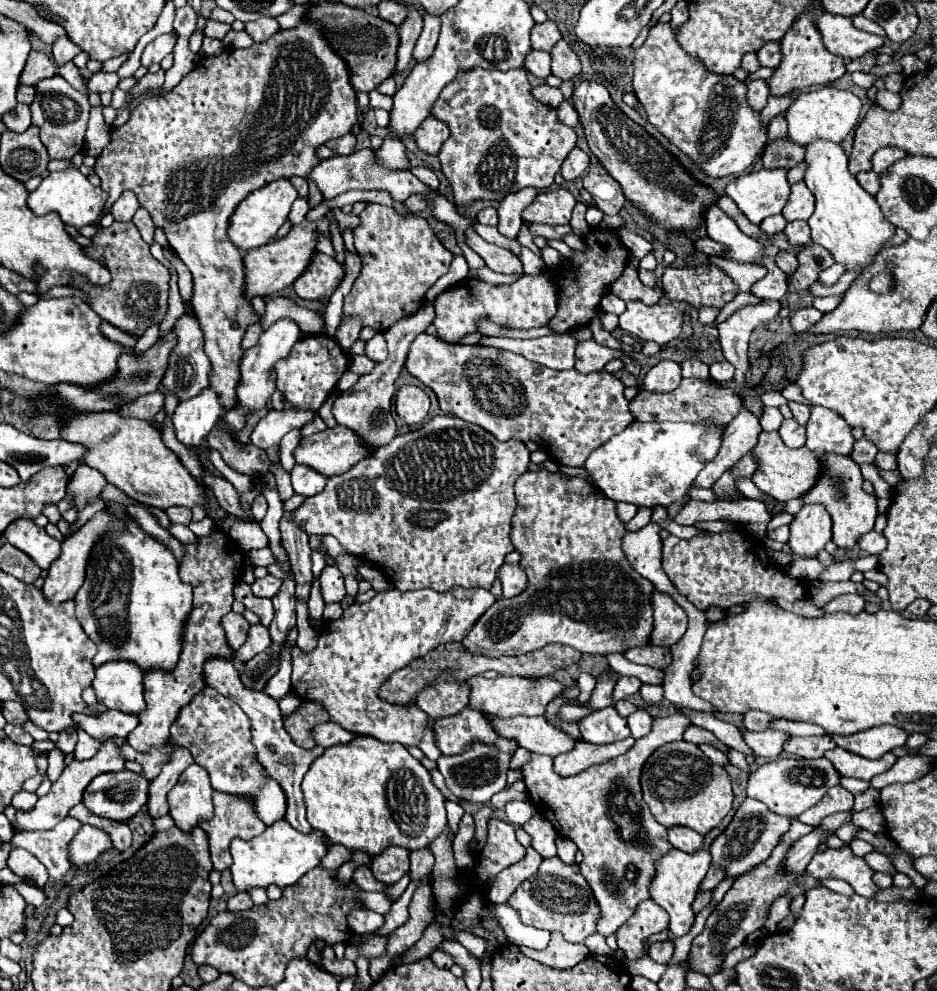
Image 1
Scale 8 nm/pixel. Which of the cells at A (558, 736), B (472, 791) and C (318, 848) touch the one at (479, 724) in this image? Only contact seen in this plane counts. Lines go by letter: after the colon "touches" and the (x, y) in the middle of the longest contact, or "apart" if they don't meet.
A: touches (501, 733)
B: touches (471, 747)
C: apart

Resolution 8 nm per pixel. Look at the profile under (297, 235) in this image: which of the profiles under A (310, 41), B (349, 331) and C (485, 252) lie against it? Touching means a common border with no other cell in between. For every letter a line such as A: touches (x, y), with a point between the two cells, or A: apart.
A: touches (243, 280)
B: apart
C: apart

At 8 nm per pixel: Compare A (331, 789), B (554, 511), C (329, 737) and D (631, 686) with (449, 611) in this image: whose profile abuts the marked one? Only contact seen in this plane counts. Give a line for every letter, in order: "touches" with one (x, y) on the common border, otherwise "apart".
A: touches (380, 740)
B: touches (477, 619)
C: touches (342, 727)
D: apart

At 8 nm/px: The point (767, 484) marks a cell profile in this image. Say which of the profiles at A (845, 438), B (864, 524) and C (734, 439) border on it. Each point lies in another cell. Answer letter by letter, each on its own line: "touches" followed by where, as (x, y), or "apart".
A: touches (812, 451)
B: touches (815, 479)
C: touches (755, 442)

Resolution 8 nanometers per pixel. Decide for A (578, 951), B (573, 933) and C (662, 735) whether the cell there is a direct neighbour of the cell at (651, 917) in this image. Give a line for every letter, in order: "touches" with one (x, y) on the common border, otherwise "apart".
A: apart
B: apart
C: touches (632, 913)

